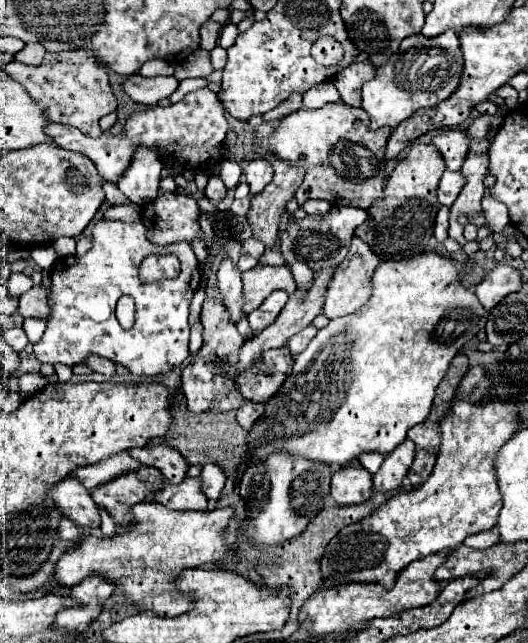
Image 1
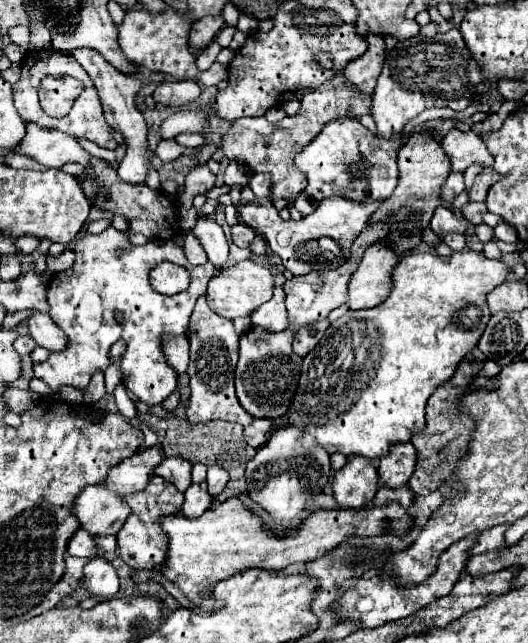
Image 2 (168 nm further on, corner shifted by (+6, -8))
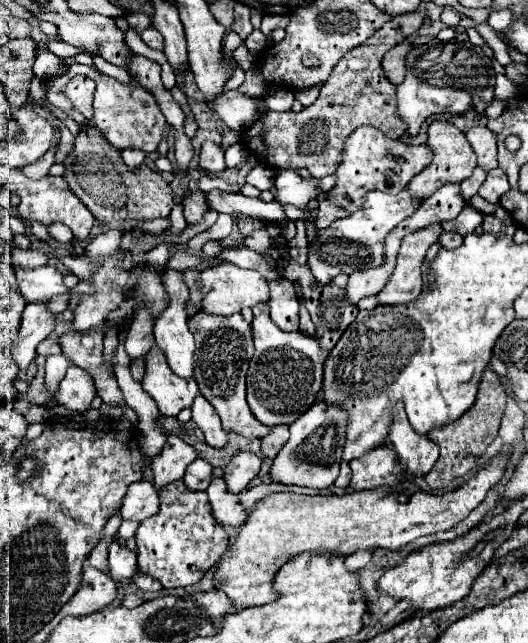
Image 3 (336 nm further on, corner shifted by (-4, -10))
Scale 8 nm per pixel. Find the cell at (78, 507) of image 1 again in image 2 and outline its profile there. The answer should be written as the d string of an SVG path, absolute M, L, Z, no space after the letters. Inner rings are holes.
M100 484L86 486L72 504L72 516L92 536L116 534L122 520L126 520L126 514L130 514L130 508L122 504L120 494L110 492Z

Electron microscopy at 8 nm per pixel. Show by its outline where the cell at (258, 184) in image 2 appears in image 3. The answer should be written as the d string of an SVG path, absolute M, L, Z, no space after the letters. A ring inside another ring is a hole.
M294 170L288 172L278 172L276 176L276 200L282 204L292 204L296 208L304 208L312 198L316 198L320 194L318 188L318 180L316 178L300 178Z

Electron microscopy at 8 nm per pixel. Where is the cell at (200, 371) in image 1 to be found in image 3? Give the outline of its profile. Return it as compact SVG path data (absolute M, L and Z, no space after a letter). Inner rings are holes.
M198 312L188 318L188 328L196 340L194 354L194 378L202 396L214 406L218 412L224 430L236 432L244 438L264 438L272 428L260 424L246 404L246 370L248 362L254 356L252 342L252 326L242 318L242 314L232 316L212 316L206 312Z

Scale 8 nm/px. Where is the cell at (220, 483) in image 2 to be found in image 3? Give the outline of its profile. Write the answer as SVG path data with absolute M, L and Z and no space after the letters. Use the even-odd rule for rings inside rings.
M242 452L242 454L236 454L230 464L226 466L226 484L228 484L228 490L238 494L242 490L248 488L248 484L258 476L260 472L260 466L262 466L262 458L252 454L252 452Z

